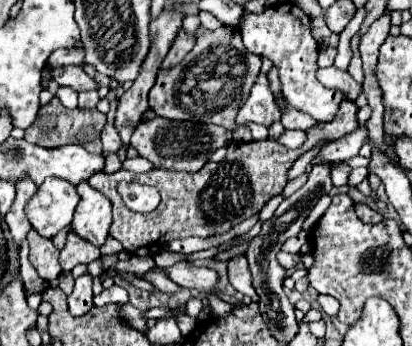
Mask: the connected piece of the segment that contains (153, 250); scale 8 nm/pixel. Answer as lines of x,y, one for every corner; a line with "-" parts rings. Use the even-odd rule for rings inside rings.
345,100
341,102
341,108
333,122
323,124
323,128
319,130
315,128
309,130
307,142
303,144
301,150
289,150
275,140
261,140
261,142
239,140
227,146
227,156
223,164
207,162
207,166
203,166
195,174
183,174
173,170
149,170
143,174
133,174
121,168
115,174
97,172
89,178
89,184
111,200
113,224
109,234
123,244
123,250
127,250
133,256
155,256
161,250
165,250
167,244
173,240
185,240
189,236
207,238
207,236
229,232
233,226
257,214
269,198
283,192
287,184
287,170
293,166
297,156
313,148
319,140
327,140
327,138
337,140
357,128
359,128
357,106
351,100
-
121,180
139,182
157,188
161,194
159,206
149,214
137,214
129,210
117,192
117,184

